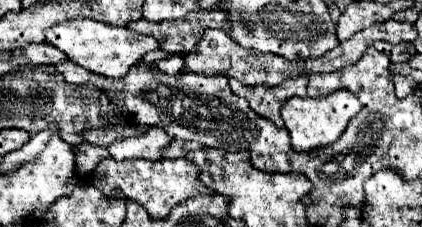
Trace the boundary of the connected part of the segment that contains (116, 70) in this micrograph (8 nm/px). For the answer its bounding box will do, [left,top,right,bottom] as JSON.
[46,20,160,78]

